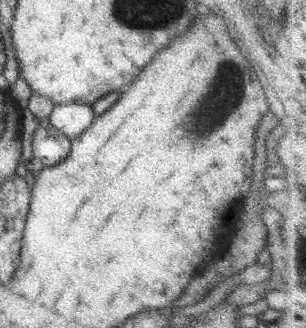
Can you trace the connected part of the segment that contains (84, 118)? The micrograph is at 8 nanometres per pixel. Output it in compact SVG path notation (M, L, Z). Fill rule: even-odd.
M77 102L54 105L48 115L48 123L72 140L91 125L96 115L92 107Z

